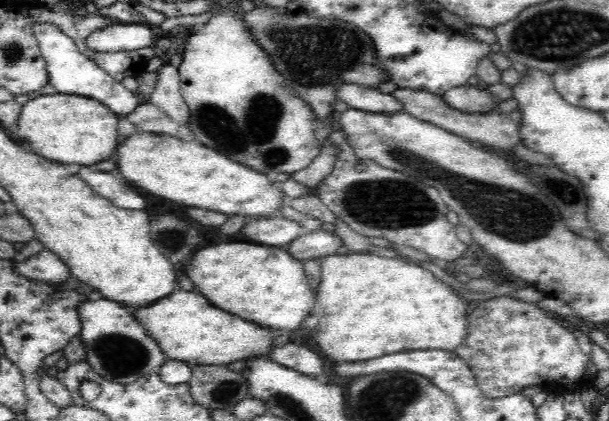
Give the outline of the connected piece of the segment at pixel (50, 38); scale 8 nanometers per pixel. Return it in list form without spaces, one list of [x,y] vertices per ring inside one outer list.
[[[34,24],[34,35],[38,44],[38,50],[46,61],[48,71],[48,83],[60,94],[76,94],[78,97],[93,98],[101,102],[114,114],[124,117],[130,114],[147,100],[147,97],[140,93],[131,92],[124,85],[111,77],[105,70],[99,68],[89,58],[79,52],[74,41],[66,36],[60,29],[50,24]]]

